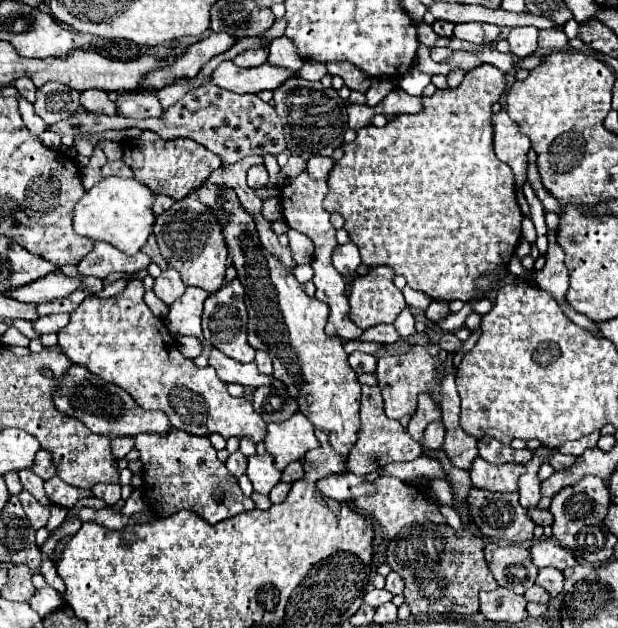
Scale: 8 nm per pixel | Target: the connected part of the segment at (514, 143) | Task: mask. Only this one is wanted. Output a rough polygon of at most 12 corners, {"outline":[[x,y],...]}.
{"outline":[[506,110],[492,116],[494,152],[526,182],[530,140]]}

